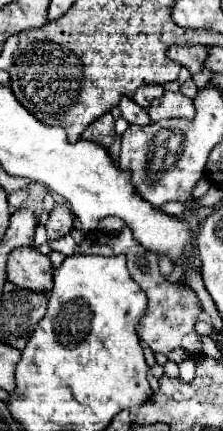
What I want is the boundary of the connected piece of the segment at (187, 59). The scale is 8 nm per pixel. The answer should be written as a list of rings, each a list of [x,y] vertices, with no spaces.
[[[169,46],[167,56],[175,62],[179,62],[183,68],[187,68],[191,74],[201,72],[205,58],[207,58],[207,48],[205,46]]]

